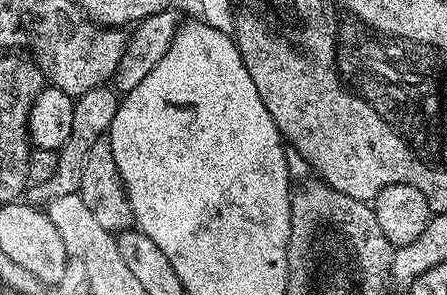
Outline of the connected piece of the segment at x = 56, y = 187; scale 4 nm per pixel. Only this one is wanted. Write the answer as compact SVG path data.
M110 85L98 86L74 99L73 130L69 135L68 142L58 150L57 172L50 180L45 180L45 184L30 187L29 198L32 203L46 204L57 196L69 196L78 191L81 176L85 176L85 156L89 156L92 142L100 141L110 131L111 121L117 112L120 101L120 95Z

